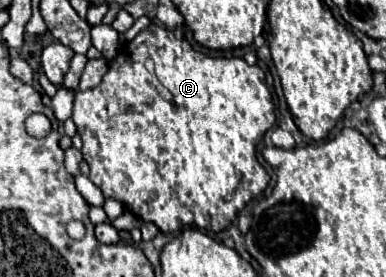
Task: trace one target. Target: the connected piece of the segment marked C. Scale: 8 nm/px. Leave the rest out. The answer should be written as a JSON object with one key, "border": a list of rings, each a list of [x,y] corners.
{"border":[[[150,23],[128,45],[124,45],[124,49],[116,55],[116,59],[110,61],[108,73],[104,75],[100,85],[86,89],[86,91],[76,91],[72,121],[76,123],[78,133],[82,135],[82,155],[90,167],[88,177],[92,179],[92,183],[102,189],[104,197],[114,197],[114,199],[122,201],[136,217],[140,217],[142,221],[152,221],[154,225],[158,225],[158,229],[162,233],[174,233],[184,227],[202,227],[206,231],[218,233],[218,231],[226,229],[234,221],[238,211],[244,209],[244,205],[252,197],[260,195],[268,187],[268,181],[270,181],[270,175],[256,159],[256,143],[264,137],[264,133],[276,121],[272,93],[264,81],[264,71],[258,65],[248,65],[240,57],[230,57],[230,59],[228,57],[210,57],[206,53],[194,51],[186,39],[174,37],[172,31],[168,31],[156,23]]]}

